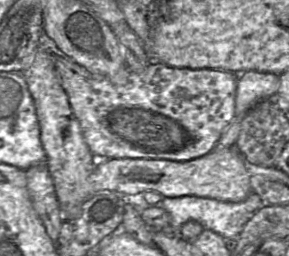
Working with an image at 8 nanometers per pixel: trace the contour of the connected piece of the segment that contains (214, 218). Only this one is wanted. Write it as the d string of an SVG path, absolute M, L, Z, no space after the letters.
M251 192L248 197L241 202L226 202L212 198L203 198L198 196L181 196L181 197L164 197L159 203L155 204L166 210L170 215L170 230L163 230L165 232L179 232L180 227L188 221L196 221L202 225L204 229L211 230L223 238L237 237L244 228L247 221L256 213L259 209L265 207L265 202L255 192Z

